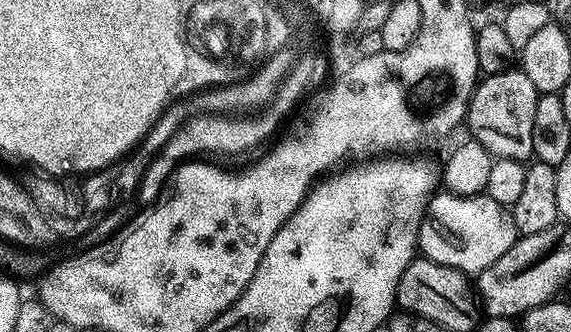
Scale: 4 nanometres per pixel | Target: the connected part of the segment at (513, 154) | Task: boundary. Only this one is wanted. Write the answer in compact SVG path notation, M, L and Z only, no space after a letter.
M506 69L495 75L486 76L475 89L471 108L467 111L466 126L471 126L470 134L496 159L517 159L527 161L532 158L533 116L537 110L540 92L525 77L521 69Z

